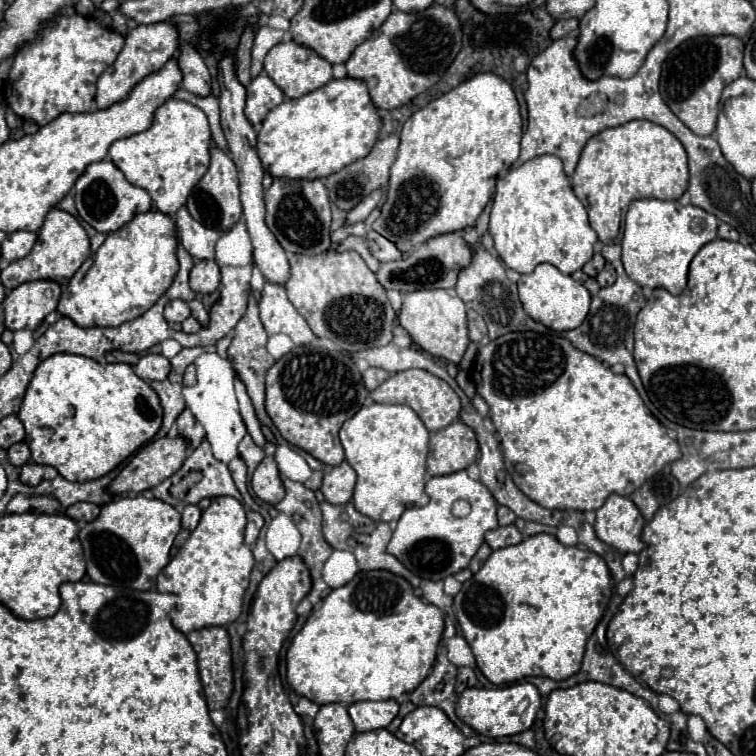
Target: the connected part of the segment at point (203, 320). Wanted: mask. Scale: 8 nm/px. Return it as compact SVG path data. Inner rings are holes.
M199 299L189 301L189 309L191 309L191 315L193 315L203 327L209 323L209 315L207 315L207 311L205 311L205 307L203 307L203 303L201 303Z

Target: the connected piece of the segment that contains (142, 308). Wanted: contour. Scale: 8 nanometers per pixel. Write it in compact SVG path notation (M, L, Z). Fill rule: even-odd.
M147 211L137 213L135 219L125 223L121 229L107 235L105 243L99 247L97 253L93 253L73 275L73 279L67 285L67 291L61 295L57 311L61 315L71 317L75 323L81 323L81 327L99 325L99 327L117 327L129 319L135 319L137 315L143 315L153 303L169 289L175 275L179 271L177 263L177 225L175 219L161 211Z

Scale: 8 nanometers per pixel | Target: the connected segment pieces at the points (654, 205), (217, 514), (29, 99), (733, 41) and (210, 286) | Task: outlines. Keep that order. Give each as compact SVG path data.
M661 199L633 201L625 215L625 231L621 241L621 247L623 247L621 261L625 265L629 279L639 283L641 287L663 287L673 295L681 295L681 291L687 285L687 271L689 271L691 259L705 243L717 239L717 225L719 221L715 215L695 205L681 205L679 201L661 201Z
M215 497L203 511L197 529L179 553L157 575L157 591L175 593L177 607L171 621L181 633L211 625L229 625L241 615L243 595L249 587L253 553L245 547L245 509L235 497Z
M57 17L55 25L45 29L41 37L27 43L15 55L5 87L5 101L19 117L39 127L61 113L89 113L95 103L97 79L117 59L121 49L123 37L103 29L93 17Z
M733 35L695 37L681 43L663 63L661 95L669 109L695 133L711 135L715 131L719 99L725 85L743 73L743 43Z
M199 261L189 273L189 285L195 293L213 293L219 287L221 273L215 261Z

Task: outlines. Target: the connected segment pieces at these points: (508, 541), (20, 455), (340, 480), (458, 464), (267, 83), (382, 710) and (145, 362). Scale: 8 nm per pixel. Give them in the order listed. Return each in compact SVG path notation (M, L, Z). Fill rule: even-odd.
M507 525L507 527L497 527L493 531L485 533L485 541L489 543L491 549L501 549L501 547L509 547L509 545L517 545L523 541L523 535L519 533L519 529L515 525Z
M25 441L15 443L13 447L9 447L7 449L7 455L9 455L9 461L13 465L17 465L17 467L21 467L21 465L25 465L25 463L31 461L31 451L29 451L29 447L27 447Z
M343 461L337 467L327 469L323 477L323 487L321 487L325 499L333 505L345 505L353 497L355 477L357 475L347 461Z
M455 421L431 435L427 471L429 475L449 475L467 469L477 461L477 437L463 421Z
M261 71L247 87L245 117L249 119L249 123L257 125L265 119L265 115L273 107L283 103L283 99L285 99L285 93L273 83L273 79L265 71Z
M393 699L387 701L359 701L349 707L349 715L357 731L373 731L387 727L399 713L399 705Z
M155 353L143 355L139 363L135 365L135 373L145 381L163 381L167 379L169 371L171 371L169 359L165 359L163 355L155 355Z

